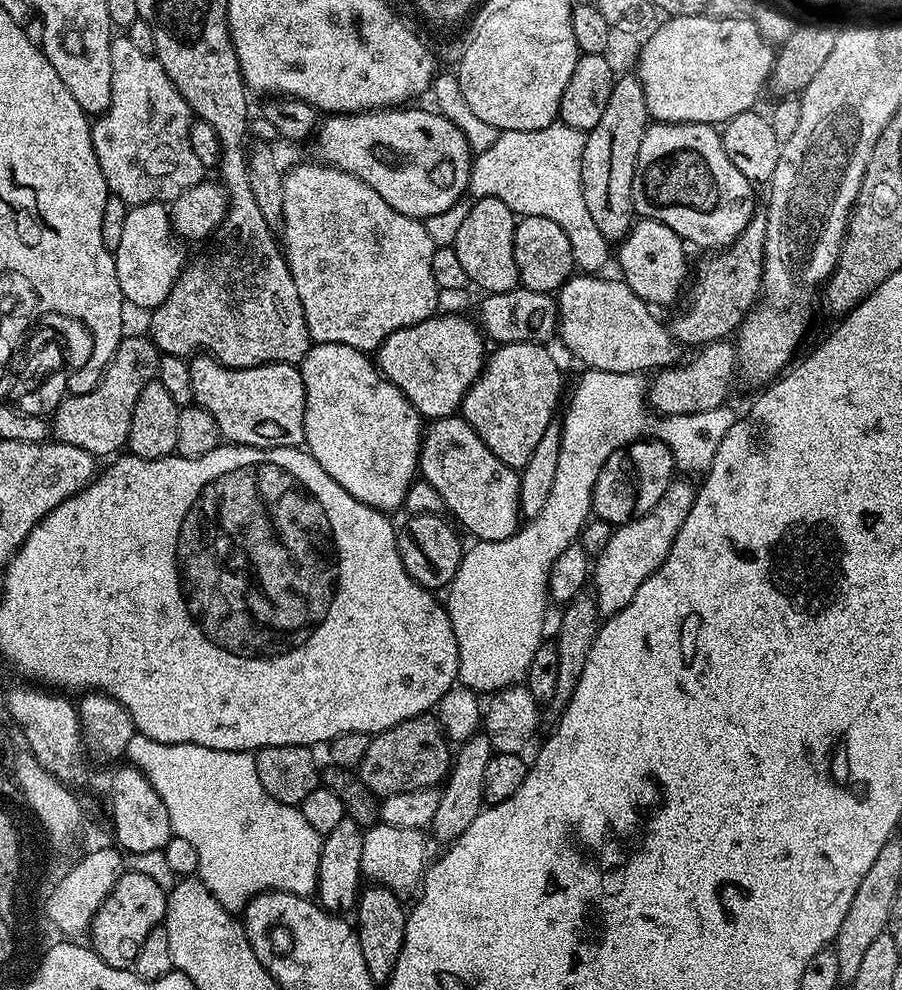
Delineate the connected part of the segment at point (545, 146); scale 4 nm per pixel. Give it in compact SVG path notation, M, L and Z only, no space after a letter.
M553 122L550 126L546 126L542 130L510 130L509 132L500 132L497 140L478 156L478 180L484 183L482 189L483 195L493 196L502 202L506 202L506 206L510 206L510 210L516 213L517 217L537 216L538 218L550 218L550 222L558 222L558 226L562 226L562 230L566 230L566 238L570 238L570 250L574 254L574 262L576 268L584 274L600 274L605 271L608 260L610 264L610 252L608 256L608 248L610 242L602 234L602 230L598 230L598 225L594 223L594 218L590 218L590 210L586 207L586 198L582 198L582 150L584 149L585 133L574 130L570 126Z

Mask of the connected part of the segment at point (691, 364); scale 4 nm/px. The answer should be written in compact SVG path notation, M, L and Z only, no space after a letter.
M727 339L717 340L715 344L705 344L693 360L661 368L651 377L646 392L651 403L656 404L665 416L705 412L725 407L728 395L732 392L732 379L738 376L735 347Z

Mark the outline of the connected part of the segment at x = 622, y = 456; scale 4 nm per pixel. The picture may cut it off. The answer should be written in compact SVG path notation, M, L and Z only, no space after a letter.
M641 438L629 442L610 458L606 458L606 466L602 466L602 474L598 474L598 482L594 482L592 495L592 516L597 520L605 520L607 524L619 526L629 524L632 520L642 518L652 512L654 506L666 494L671 486L674 473L678 468L668 445L655 438Z

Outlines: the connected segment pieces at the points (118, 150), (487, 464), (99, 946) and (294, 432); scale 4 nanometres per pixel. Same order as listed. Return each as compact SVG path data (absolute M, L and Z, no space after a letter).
M120 34L115 37L110 46L110 70L112 71L112 97L110 98L110 106L91 125L92 145L96 151L98 162L102 166L102 174L108 183L109 193L113 197L116 196L120 200L125 200L125 205L135 206L137 204L155 204L157 202L171 202L178 198L178 194L182 194L186 190L190 190L190 186L199 184L205 179L206 169L202 162L198 162L198 154L194 154L194 146L192 145L191 131L194 123L194 113L192 107L188 105L186 98L182 96L180 91L174 86L172 79L166 74L166 70L162 70L159 60L155 55L138 50L138 46L134 46L134 42L130 42L127 34Z
M463 415L444 416L423 429L418 472L438 490L451 519L477 541L502 542L520 531L520 473L493 454Z
M125 870L92 919L90 947L100 955L102 962L115 968L131 969L142 942L146 942L153 929L163 925L167 905L168 892L158 886L154 879L147 874Z
M197 354L188 360L190 382L194 385L194 401L199 407L214 414L214 422L218 422L218 430L225 441L234 444L245 444L251 448L300 448L304 444L304 415L306 414L306 386L302 386L302 374L299 367L294 364L259 364L249 368L228 368L219 364L213 356Z

